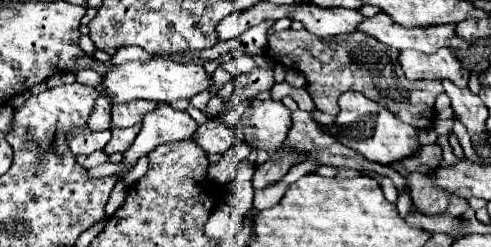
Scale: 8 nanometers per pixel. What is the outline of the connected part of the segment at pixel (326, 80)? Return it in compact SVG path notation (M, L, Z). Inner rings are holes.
M306 29L280 31L268 39L270 57L288 69L304 73L316 107L322 113L338 115L338 97L346 91L360 91L368 99L386 107L404 123L416 129L430 129L434 125L434 101L444 87L440 81L408 81L398 63L400 51L378 43L366 33L348 33L336 37L316 37Z

